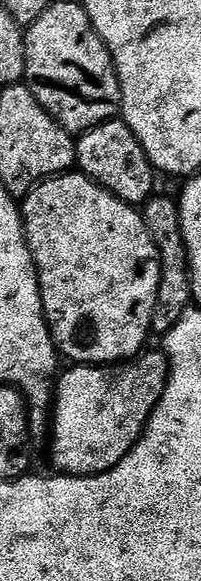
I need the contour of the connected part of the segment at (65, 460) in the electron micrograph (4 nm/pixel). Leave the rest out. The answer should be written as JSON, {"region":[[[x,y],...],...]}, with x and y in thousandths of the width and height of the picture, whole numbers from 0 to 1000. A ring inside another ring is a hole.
{"region":[[[751,602],[567,628],[353,628],[289,647],[264,675],[264,726],[244,737],[254,797],[279,812],[358,821],[498,818],[577,804],[662,775],[672,761],[711,750],[761,704],[801,690],[801,676],[821,676],[851,640],[826,609],[806,602]]]}

